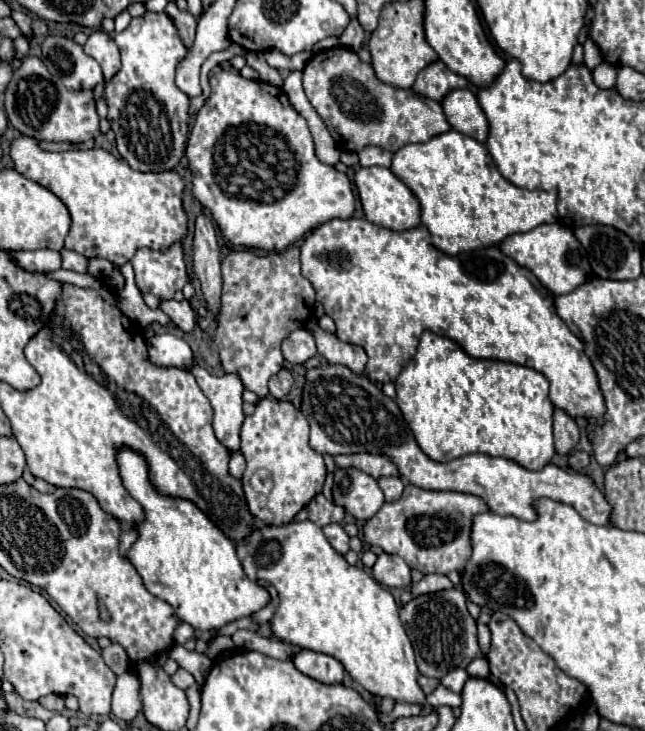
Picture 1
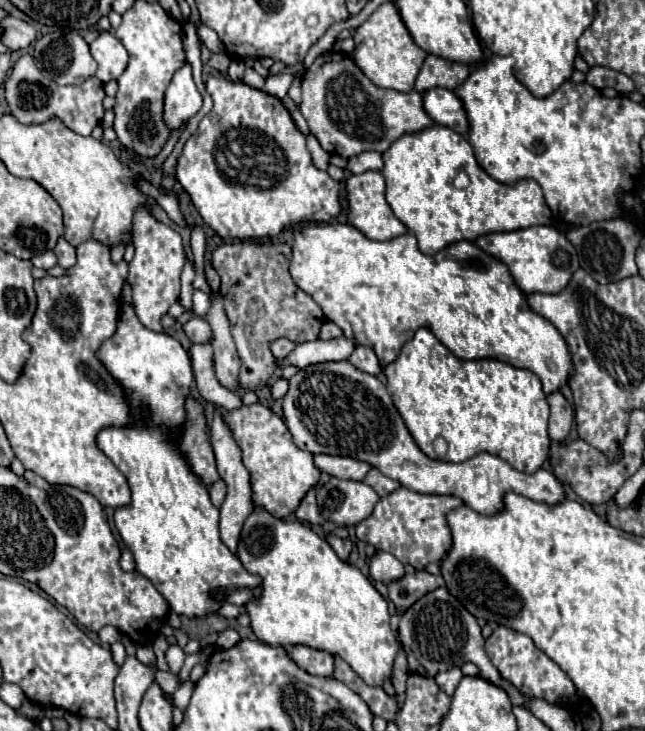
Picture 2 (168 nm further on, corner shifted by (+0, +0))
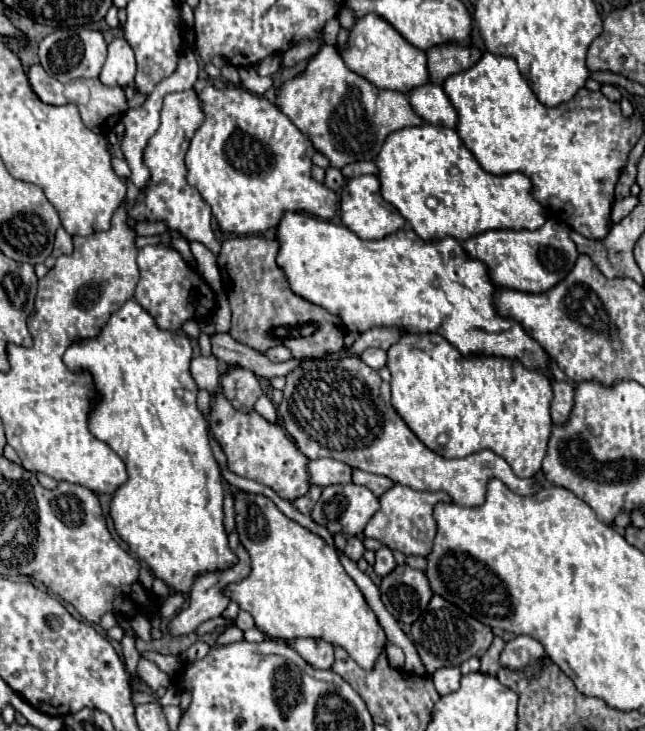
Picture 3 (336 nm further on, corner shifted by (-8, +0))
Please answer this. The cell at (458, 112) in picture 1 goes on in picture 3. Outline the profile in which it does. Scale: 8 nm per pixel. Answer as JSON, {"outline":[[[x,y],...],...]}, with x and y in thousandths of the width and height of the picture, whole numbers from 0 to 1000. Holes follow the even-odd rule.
{"outline":[[[660,114],[654,119],[645,119],[633,127],[633,138],[636,138],[636,146],[642,149],[642,155],[654,166],[660,166],[667,171],[698,174],[698,176],[707,174],[710,157],[682,116]]]}

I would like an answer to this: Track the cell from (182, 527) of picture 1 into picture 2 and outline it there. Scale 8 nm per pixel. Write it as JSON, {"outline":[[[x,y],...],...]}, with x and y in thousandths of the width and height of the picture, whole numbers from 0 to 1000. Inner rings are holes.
{"outline":[[[189,417],[183,453],[177,456],[177,461],[171,461],[171,466],[164,466],[164,472],[158,472],[158,477],[152,477],[152,491],[164,499],[177,518],[189,521],[195,538],[205,546],[208,565],[233,565],[233,573],[226,573],[226,579],[214,579],[211,584],[167,584],[158,587],[149,601],[152,611],[195,653],[205,672],[205,688],[198,694],[180,696],[177,702],[180,724],[208,759],[211,781],[236,795],[242,808],[260,822],[270,839],[288,844],[319,844],[326,839],[335,839],[350,822],[350,814],[335,814],[338,808],[400,803],[406,792],[400,787],[381,784],[372,765],[344,743],[338,726],[338,696],[329,691],[319,663],[295,644],[288,628],[276,620],[267,603],[273,584],[279,584],[285,576],[285,546],[295,538],[295,527],[301,518],[295,486],[285,480],[276,464],[226,450],[214,439],[205,417]]]}

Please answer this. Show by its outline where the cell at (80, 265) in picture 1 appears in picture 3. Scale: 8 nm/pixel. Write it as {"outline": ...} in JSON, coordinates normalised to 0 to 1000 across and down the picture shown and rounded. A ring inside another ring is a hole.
{"outline":[[[93,311],[87,316],[87,330],[84,330],[84,343],[81,349],[90,352],[90,349],[109,349],[112,346],[112,324]]]}

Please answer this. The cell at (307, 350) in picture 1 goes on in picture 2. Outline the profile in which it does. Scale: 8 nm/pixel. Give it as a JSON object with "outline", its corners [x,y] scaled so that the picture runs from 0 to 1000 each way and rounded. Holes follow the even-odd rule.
{"outline":[[[440,461],[440,464],[425,466],[425,472],[422,472],[422,483],[425,483],[428,491],[440,491],[440,488],[447,488],[459,475],[462,475],[462,469],[456,469],[456,466],[450,466],[450,464]]]}

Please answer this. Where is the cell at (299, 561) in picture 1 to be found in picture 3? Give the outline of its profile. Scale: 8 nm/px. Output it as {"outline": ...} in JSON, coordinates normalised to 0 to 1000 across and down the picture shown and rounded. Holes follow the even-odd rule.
{"outline":[[[366,672],[363,674],[363,710],[366,710],[366,729],[372,735],[372,743],[388,756],[391,781],[384,792],[350,800],[344,811],[353,814],[360,822],[366,822],[372,833],[397,844],[394,847],[397,858],[403,858],[416,871],[428,871],[440,877],[453,877],[462,871],[502,874],[502,877],[512,877],[515,882],[536,888],[540,896],[561,915],[577,915],[586,893],[592,893],[598,882],[598,869],[592,866],[592,858],[580,836],[567,828],[561,808],[546,795],[546,789],[533,781],[527,765],[521,762],[521,751],[509,746],[496,732],[447,710],[425,691],[422,683],[406,680],[406,677]]]}

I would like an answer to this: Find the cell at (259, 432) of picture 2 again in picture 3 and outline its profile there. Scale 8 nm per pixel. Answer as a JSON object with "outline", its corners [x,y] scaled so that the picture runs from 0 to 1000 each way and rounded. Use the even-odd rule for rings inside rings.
{"outline":[[[335,535],[326,554],[326,590],[338,609],[344,611],[350,622],[350,636],[360,647],[394,655],[400,661],[409,661],[419,666],[428,677],[437,683],[456,685],[478,674],[481,658],[474,647],[474,625],[468,625],[468,617],[459,614],[456,603],[437,592],[434,581],[419,581],[412,573],[406,573],[397,562],[394,565],[369,565],[357,549],[347,543],[344,535]]]}

